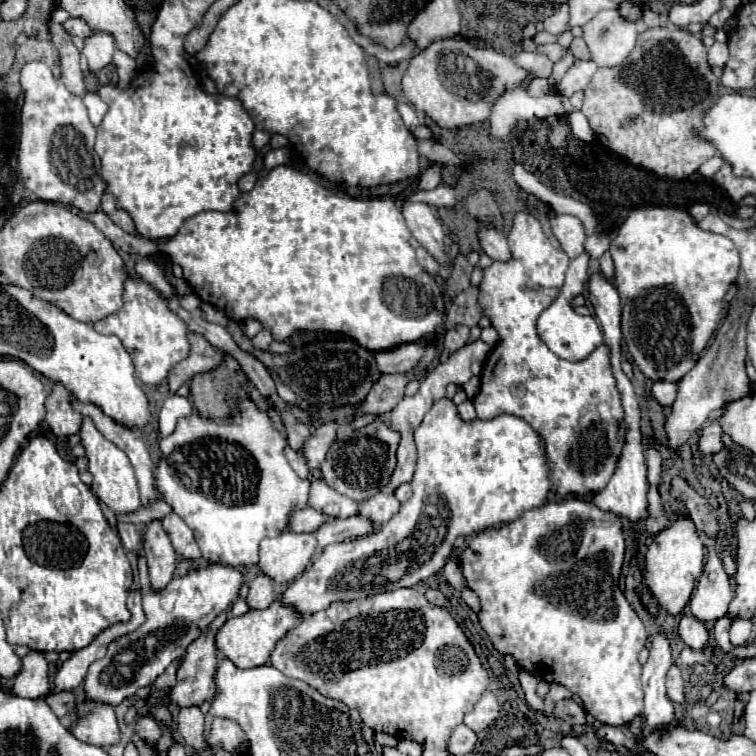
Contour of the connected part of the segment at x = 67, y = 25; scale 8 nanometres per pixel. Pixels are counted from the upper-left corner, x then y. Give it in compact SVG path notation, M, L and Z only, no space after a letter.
M68 19L62 23L62 27L70 33L70 35L76 35L80 39L86 39L86 35L94 35L92 29L82 21L82 19Z

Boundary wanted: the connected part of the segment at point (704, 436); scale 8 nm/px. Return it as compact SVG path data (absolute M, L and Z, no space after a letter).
M716 421L710 423L710 425L706 425L706 427L702 427L698 431L698 451L702 455L708 455L708 453L718 451L722 447L720 433L722 433L722 429L720 429L720 425Z

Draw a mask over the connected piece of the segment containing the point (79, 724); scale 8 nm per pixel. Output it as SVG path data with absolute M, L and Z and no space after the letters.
M76 699L70 731L76 739L92 745L114 745L120 739L114 707L90 699Z

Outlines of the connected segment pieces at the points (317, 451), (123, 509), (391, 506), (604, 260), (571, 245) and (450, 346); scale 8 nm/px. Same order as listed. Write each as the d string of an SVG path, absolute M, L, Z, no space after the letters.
M324 423L322 427L318 427L302 445L302 457L306 459L306 465L310 467L310 471L320 467L320 461L324 461L326 451L330 449L330 445L334 443L336 437L336 423Z
M84 417L82 429L80 429L80 439L82 445L86 449L86 457L88 457L88 471L94 475L92 481L92 489L98 495L98 499L112 509L116 515L122 513L134 513L140 509L140 495L138 495L138 483L136 483L136 475L134 475L134 467L128 459L128 455L118 449L112 441L108 441L92 423L90 417Z
M378 493L360 503L360 515L372 519L376 525L386 523L400 509L400 501L390 493Z
M608 251L600 257L600 267L602 267L602 275L604 275L608 281L612 281L612 279L614 279L614 263L612 263L612 257L610 257Z
M552 211L550 225L555 237L559 243L562 243L562 249L568 253L570 259L574 259L584 252L586 232L580 219Z
M456 325L456 327L448 329L444 335L444 343L442 343L444 353L454 353L454 351L462 349L468 341L468 335L470 335L470 327L466 327L466 325Z

